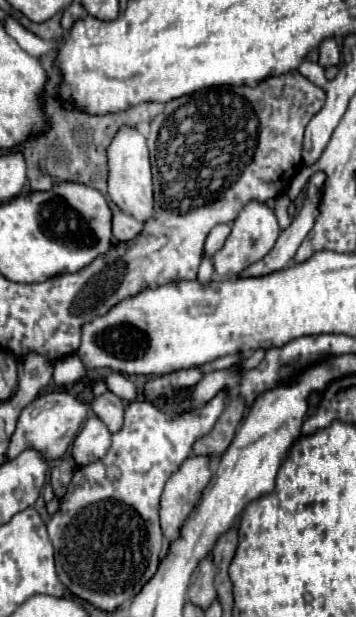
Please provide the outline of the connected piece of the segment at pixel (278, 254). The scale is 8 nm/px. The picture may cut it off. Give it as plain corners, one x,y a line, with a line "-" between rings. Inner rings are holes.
314,174
308,180
308,192
306,192
306,200
304,206
300,210
300,214
292,220
292,224
280,232
274,248
268,252
268,256
264,256
262,260
258,260
256,264
248,266
244,272
240,272
242,278
258,278
258,276
266,276
278,270
284,270
286,266
292,264
292,256
296,254
298,246
302,244
304,236
310,232
314,220
316,220
316,212
318,212
318,200
320,200
320,190
324,186
326,176

